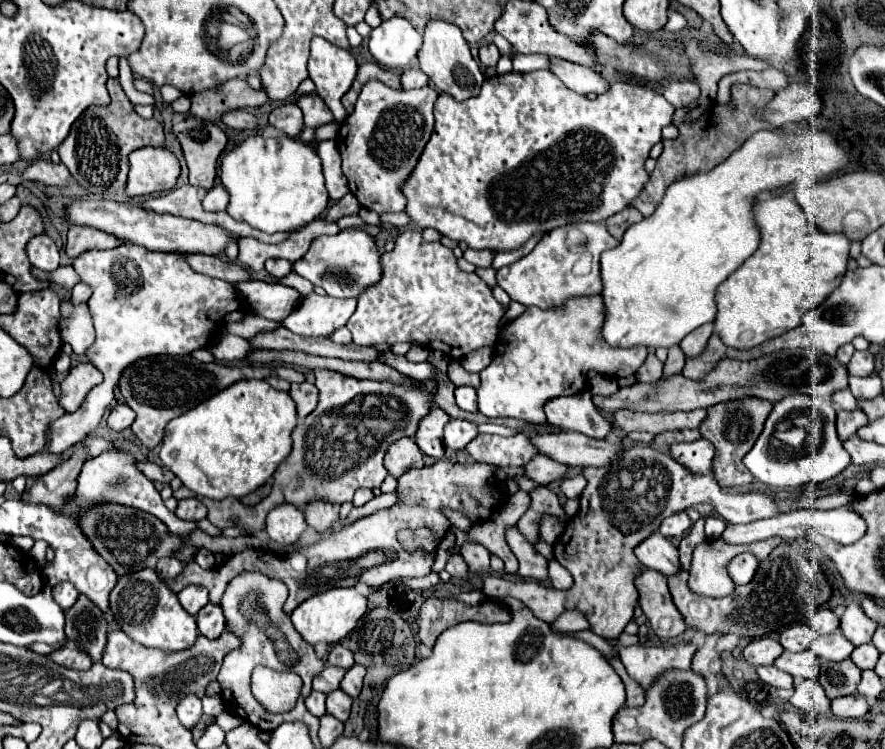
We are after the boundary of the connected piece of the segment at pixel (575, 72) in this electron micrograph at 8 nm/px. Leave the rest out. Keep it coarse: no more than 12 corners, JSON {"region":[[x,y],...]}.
{"region":[[551,59],[551,71],[575,93],[605,93],[611,83],[597,71]]}

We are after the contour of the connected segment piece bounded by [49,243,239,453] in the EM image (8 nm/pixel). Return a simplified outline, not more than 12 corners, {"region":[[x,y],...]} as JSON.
{"region":[[123,243],[73,259],[105,381],[51,423],[95,431],[139,359],[207,347],[235,287]]}

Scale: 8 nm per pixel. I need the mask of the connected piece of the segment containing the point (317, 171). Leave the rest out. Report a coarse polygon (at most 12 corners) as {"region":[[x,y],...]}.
{"region":[[253,135],[221,155],[203,209],[265,233],[329,203],[319,155]]}

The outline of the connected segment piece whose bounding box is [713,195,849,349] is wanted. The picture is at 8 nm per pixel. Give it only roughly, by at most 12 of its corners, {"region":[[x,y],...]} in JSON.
{"region":[[789,195],[757,201],[759,247],[717,287],[715,333],[753,349],[839,285],[843,233]]}

